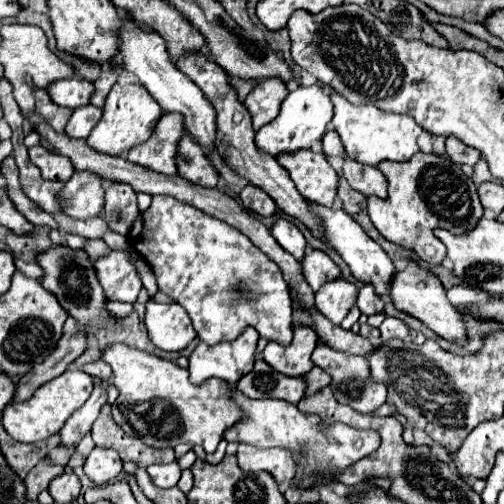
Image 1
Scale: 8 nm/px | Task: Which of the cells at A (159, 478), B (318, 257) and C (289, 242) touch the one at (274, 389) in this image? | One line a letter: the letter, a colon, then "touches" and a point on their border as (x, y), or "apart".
A: apart
B: apart
C: apart

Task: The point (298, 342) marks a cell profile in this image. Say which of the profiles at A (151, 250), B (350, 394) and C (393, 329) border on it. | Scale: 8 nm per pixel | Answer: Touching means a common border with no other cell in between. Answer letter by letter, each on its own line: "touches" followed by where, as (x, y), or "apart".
A: touches (284, 344)
B: touches (312, 352)
C: apart

